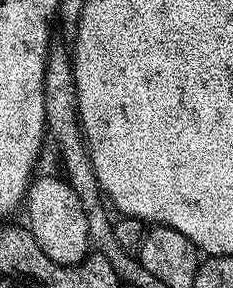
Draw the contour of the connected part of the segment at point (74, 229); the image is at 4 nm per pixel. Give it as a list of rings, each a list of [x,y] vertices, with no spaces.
[[[35,176],[26,191],[24,214],[30,222],[28,228],[36,243],[40,243],[40,251],[48,255],[58,265],[78,265],[91,252],[88,217],[81,206],[77,191],[70,186],[65,176]]]

